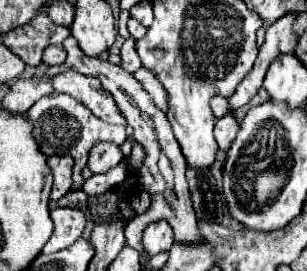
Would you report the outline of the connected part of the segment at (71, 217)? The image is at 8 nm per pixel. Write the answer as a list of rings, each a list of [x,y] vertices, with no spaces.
[[[58,207],[58,209],[52,209],[50,215],[54,221],[54,233],[44,245],[42,253],[54,253],[74,245],[82,237],[82,229],[86,225],[86,217],[80,209]]]

